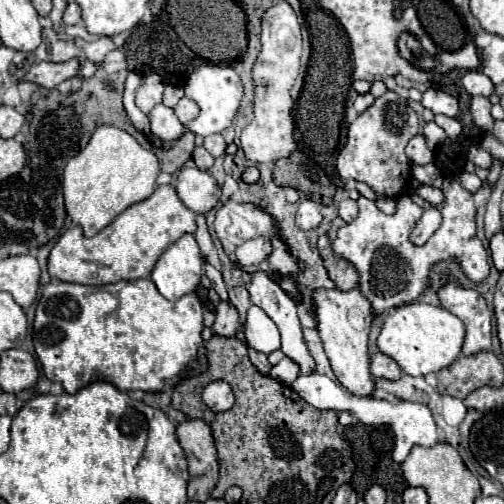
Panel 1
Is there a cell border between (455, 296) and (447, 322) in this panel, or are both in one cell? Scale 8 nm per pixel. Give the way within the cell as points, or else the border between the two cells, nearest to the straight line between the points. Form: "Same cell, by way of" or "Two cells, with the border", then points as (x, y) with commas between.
Two cells, with the border (440, 306), (443, 306), (447, 311), (459, 317), (465, 326), (465, 338), (462, 346), (463, 355)

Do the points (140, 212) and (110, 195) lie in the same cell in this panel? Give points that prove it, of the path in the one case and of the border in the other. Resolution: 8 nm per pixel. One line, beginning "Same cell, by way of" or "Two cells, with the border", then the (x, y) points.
Two cells, with the border (71, 225), (81, 226), (85, 237), (94, 237), (99, 231), (110, 225), (125, 209), (153, 195), (156, 186)

